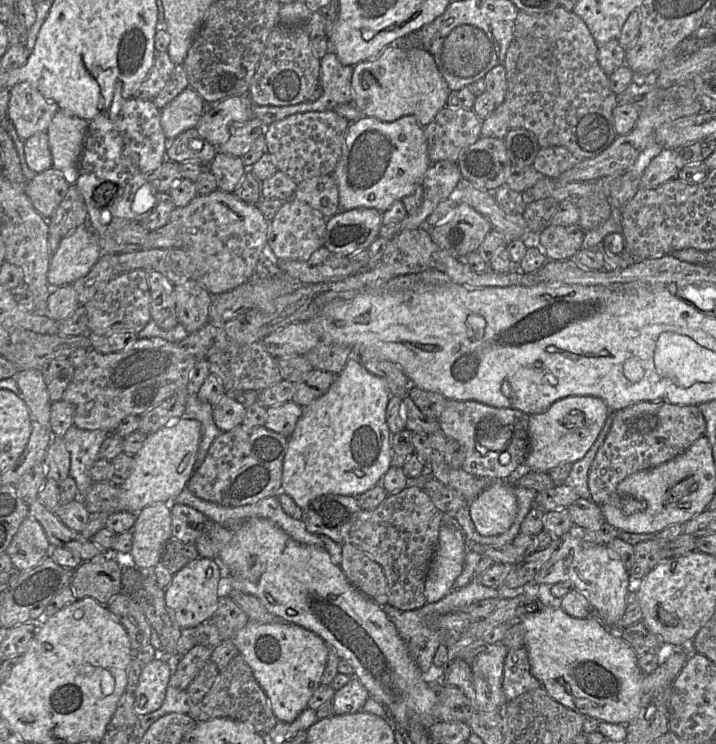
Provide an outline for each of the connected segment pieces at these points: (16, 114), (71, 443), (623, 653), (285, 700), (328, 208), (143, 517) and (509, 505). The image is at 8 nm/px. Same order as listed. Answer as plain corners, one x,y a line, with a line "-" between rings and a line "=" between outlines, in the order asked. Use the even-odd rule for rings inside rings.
27,82
18,83
9,90
8,119
23,142
36,133
47,132
58,111
55,102
47,100
=
72,424
62,436
70,454
69,475
76,482
76,498
83,500
88,488
93,483
90,469
98,459
101,444
109,434
100,429
79,429
=
543,606
539,611
527,614
520,621
525,630
525,648
528,652
531,673
536,677
545,688
551,698
563,706
580,713
583,716
597,718
613,724
627,725
639,715
643,715
643,692
642,692
642,674
638,666
638,655
633,648
619,634
619,631
608,628
594,614
587,618
574,618
568,615
560,606
=
249,621
232,640
265,691
278,721
295,721
321,685
328,659
325,641
314,632
286,621
270,624
=
331,174
305,179
297,184
294,196
319,210
326,218
339,211
339,192
=
170,503
150,504
136,513
130,556
139,569
153,569
171,537
=
508,480
491,481
468,508
475,529
481,536
503,534
512,526
518,512
514,485

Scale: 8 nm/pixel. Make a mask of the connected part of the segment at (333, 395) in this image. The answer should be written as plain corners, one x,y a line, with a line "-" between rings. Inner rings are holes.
357,356
348,359
343,370
328,391
303,407
292,435
288,438
287,451
282,466
281,491
288,494
301,509
310,501
324,494
358,497
377,485
391,464
391,436
387,425
386,410
391,393
385,380
368,371

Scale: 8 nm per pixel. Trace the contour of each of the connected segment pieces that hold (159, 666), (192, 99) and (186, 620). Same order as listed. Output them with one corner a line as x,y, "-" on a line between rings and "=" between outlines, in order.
154,658
143,667
134,692
134,710
139,717
162,707
170,679
171,666
166,659
=
187,87
160,111
163,133
172,141
181,133
196,128
204,113
205,101
191,87
=
198,557
173,574
165,589
165,601
175,614
176,621
182,629
194,628
209,620
218,605
218,584
220,570
209,558

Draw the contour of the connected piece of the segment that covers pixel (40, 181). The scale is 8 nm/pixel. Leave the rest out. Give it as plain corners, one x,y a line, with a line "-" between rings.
49,168
36,174
32,180
27,182
25,194
34,209
48,220
56,211
68,188
69,184
62,173

